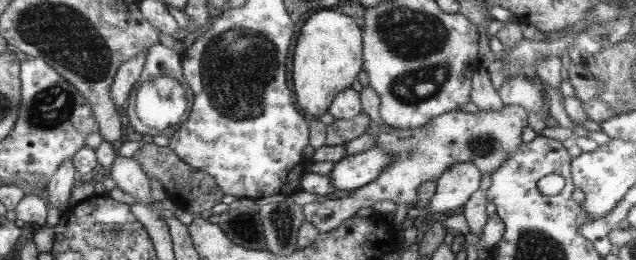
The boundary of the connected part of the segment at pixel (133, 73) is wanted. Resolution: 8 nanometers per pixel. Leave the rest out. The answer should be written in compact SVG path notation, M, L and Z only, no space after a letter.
M148 50L139 53L136 57L124 62L115 76L115 84L112 85L112 96L116 100L117 109L124 109L127 105L129 93L133 91L136 82L140 79L146 54Z

